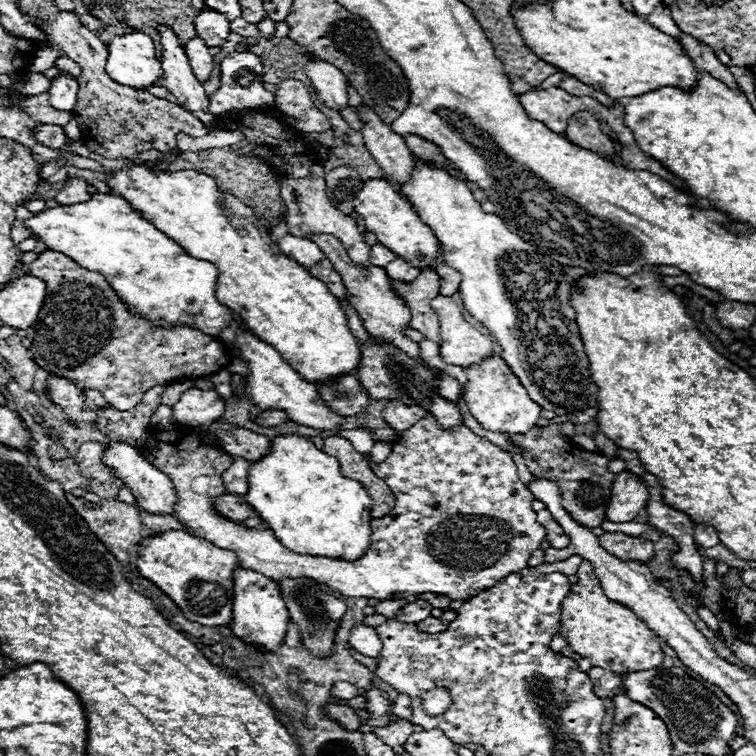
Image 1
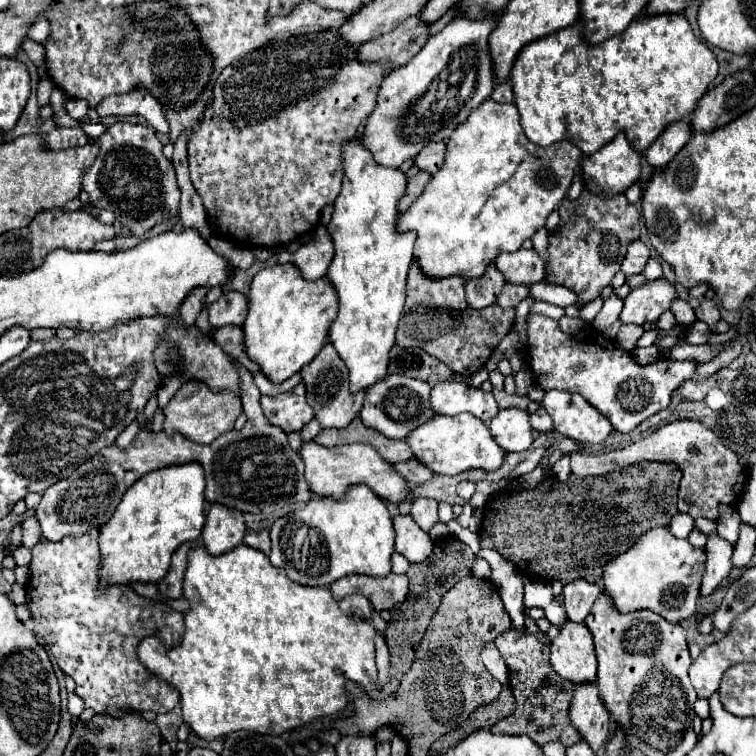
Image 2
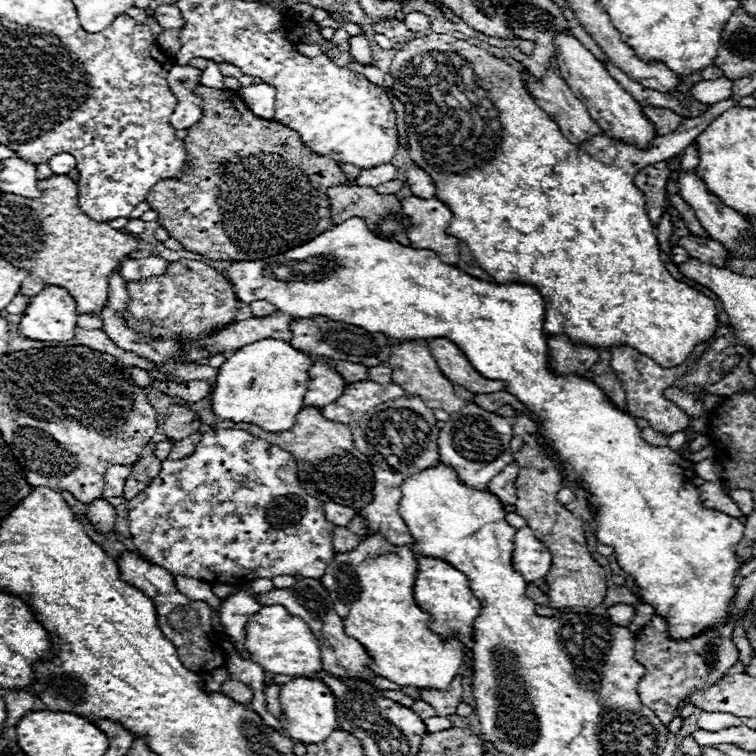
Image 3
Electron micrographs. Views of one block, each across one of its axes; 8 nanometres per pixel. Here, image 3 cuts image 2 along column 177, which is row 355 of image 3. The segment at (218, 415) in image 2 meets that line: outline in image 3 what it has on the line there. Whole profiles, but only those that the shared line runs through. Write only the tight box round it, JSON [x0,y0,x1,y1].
[388,342,466,414]

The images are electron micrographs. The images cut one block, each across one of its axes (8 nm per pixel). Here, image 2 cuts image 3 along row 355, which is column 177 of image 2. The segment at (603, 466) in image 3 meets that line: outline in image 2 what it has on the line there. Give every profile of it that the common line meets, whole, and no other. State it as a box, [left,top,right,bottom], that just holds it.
[100,462,204,584]

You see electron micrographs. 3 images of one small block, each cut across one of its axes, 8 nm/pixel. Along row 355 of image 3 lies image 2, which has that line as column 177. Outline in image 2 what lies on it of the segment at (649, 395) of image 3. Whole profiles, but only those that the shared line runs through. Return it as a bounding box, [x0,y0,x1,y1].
[28,528,184,714]

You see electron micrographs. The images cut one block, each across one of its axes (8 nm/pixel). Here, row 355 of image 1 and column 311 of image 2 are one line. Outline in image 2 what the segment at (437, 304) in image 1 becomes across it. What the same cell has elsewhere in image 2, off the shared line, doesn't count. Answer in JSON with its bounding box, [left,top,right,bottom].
[300,442,408,502]

